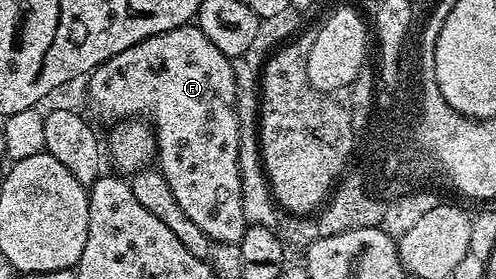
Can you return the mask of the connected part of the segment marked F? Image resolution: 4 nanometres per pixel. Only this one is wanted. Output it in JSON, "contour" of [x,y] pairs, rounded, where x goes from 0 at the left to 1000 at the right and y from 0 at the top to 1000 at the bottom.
{"contour":[[[395,90],[357,97],[339,118],[300,125],[290,147],[234,190],[183,254],[181,369],[222,434],[292,419],[315,459],[315,599],[327,609],[343,699],[359,742],[423,857],[478,878],[500,810],[488,731],[488,638],[480,552],[488,452],[480,430],[480,276],[466,201],[444,190]]]}

